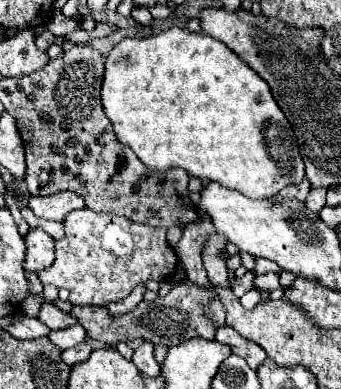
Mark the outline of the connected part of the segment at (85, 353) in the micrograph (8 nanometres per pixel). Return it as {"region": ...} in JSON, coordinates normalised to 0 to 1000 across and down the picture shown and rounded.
{"region":[[[235,882],[223,892],[205,892],[205,897],[188,897],[182,902],[182,928],[194,928],[194,938],[223,938],[235,928],[252,928],[252,918],[264,918],[270,907],[270,892],[258,882]]]}

